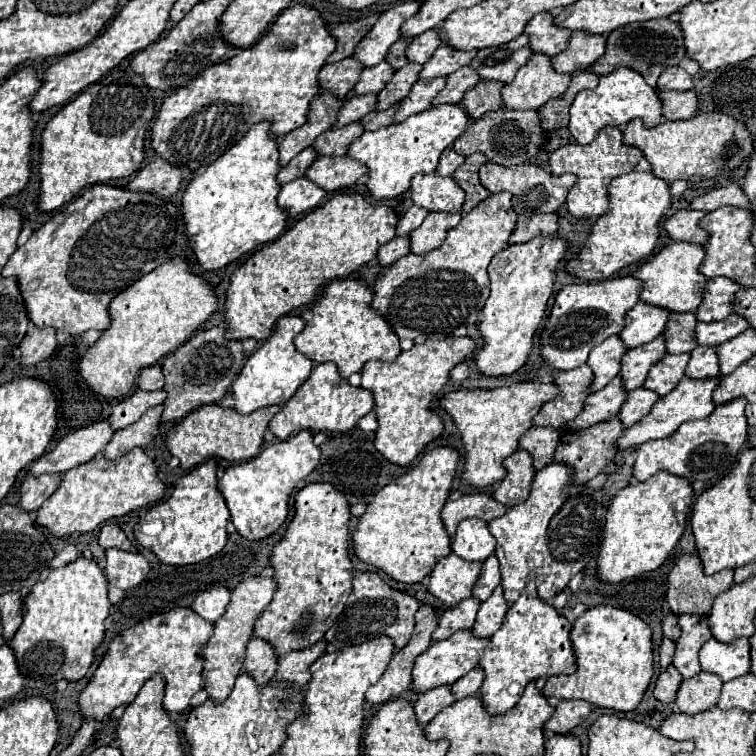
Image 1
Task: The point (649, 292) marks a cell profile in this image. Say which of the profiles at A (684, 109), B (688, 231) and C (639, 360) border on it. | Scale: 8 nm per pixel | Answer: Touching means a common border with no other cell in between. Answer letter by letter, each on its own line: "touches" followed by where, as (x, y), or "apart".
A: apart
B: touches (688, 242)
C: apart

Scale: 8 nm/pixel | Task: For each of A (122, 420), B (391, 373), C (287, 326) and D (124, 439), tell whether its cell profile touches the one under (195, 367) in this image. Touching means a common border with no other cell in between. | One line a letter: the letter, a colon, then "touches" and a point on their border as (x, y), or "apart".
A: touches (165, 395)
B: apart
C: touches (238, 373)
D: touches (160, 414)

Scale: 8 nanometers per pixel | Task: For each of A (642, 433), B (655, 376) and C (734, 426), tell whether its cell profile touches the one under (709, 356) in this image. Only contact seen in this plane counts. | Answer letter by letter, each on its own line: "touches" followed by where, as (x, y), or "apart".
A: touches (699, 380)
B: touches (686, 365)
C: apart

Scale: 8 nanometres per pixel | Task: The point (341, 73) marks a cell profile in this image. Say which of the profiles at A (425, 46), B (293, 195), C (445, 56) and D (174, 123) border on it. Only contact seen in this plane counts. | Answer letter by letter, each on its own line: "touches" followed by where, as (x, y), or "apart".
A: apart
B: apart
C: apart
D: touches (317, 80)

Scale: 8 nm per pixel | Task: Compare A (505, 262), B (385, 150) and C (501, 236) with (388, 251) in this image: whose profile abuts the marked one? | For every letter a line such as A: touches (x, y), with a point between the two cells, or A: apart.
A: apart
B: apart
C: touches (396, 261)

